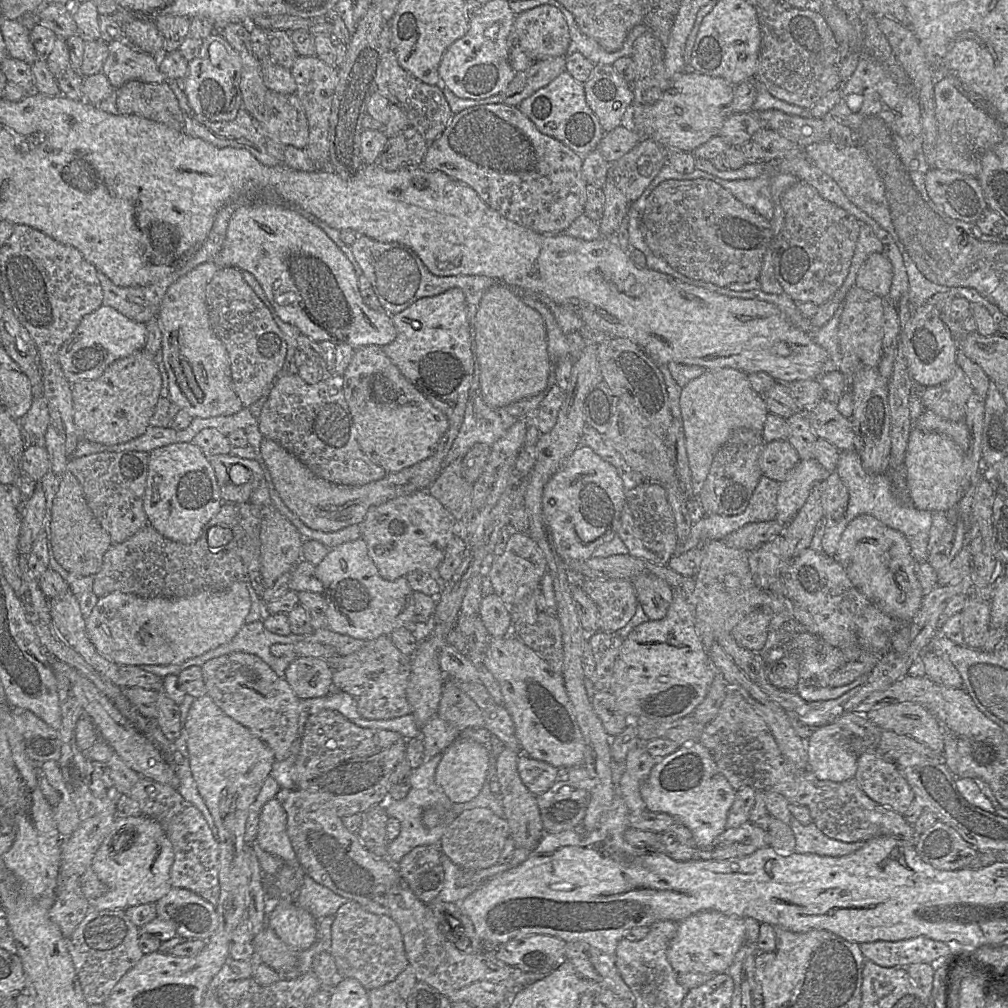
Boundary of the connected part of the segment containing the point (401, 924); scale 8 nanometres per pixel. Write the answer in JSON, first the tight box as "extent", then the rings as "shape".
{"extent":[384,883,532,996],"shape":[[[404,883],[391,887],[384,896],[389,916],[400,929],[405,953],[417,981],[430,985],[442,996],[478,981],[502,984],[508,989],[520,989],[532,983],[529,973],[505,964],[493,953],[468,953],[447,941],[429,905],[421,902]]]}

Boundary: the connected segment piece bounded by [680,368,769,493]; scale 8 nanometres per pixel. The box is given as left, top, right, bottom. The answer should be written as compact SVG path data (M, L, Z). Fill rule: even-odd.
M733 368L705 370L682 387L680 410L691 478L698 493L709 473L714 455L732 432L747 428L761 434L769 414L763 396L755 392L748 375Z

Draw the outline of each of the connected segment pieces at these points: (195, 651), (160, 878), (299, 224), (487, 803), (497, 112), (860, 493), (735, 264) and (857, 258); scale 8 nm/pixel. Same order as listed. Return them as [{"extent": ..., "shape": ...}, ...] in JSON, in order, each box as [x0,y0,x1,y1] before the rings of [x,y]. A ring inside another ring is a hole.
[{"extent":[85,581,250,666],"shape":[[[246,581],[235,582],[223,590],[204,590],[180,598],[143,598],[115,591],[99,598],[85,624],[87,635],[97,652],[119,666],[173,665],[229,642],[246,623],[250,608]]]},{"extent":[90,815,173,911],"shape":[[[146,815],[116,818],[92,861],[92,869],[98,879],[106,885],[107,891],[102,896],[90,900],[91,908],[124,911],[132,906],[155,904],[172,888],[170,869],[173,860],[171,842],[157,821]],[[120,830],[132,831],[134,841],[126,850],[115,852],[113,841]]]},{"extent":[213,204,394,349],"shape":[[[259,204],[237,209],[227,228],[226,239],[213,263],[219,268],[234,267],[252,274],[261,285],[278,317],[298,328],[301,334],[319,343],[348,344],[354,349],[384,347],[394,341],[392,316],[368,307],[360,294],[358,275],[340,248],[319,227],[286,206]]]},{"extent":[383,752,504,865],"shape":[[[489,752],[489,767],[488,775],[484,786],[480,790],[479,794],[469,802],[465,803],[452,803],[449,798],[443,793],[441,788],[435,783],[435,771],[437,765],[440,761],[441,755],[436,755],[430,759],[425,759],[425,761],[416,769],[412,769],[409,774],[410,779],[410,789],[405,798],[397,801],[387,800],[383,807],[386,814],[390,818],[395,818],[400,824],[399,835],[391,842],[387,844],[387,855],[386,859],[394,865],[398,865],[400,860],[408,854],[412,849],[419,846],[434,846],[438,847],[441,841],[441,837],[445,832],[447,825],[438,825],[434,828],[426,828],[422,824],[422,813],[423,811],[431,806],[442,806],[447,811],[459,815],[461,812],[474,808],[488,808],[497,817],[503,818],[504,811],[499,797],[495,796],[490,791],[490,783],[495,778],[495,764],[494,760],[490,756]]]},{"extent":[422,104,586,235],"shape":[[[488,104],[475,106],[453,114],[448,126],[433,142],[429,144],[422,166],[426,170],[439,171],[445,175],[470,186],[490,208],[503,217],[539,234],[556,235],[563,233],[571,223],[584,213],[586,181],[582,175],[583,156],[576,154],[559,140],[543,134],[536,125],[523,114],[518,107],[507,104]]]},{"extent":[822,450,933,562],"shape":[[[844,450],[839,452],[835,473],[848,489],[849,503],[847,511],[840,521],[833,525],[825,526],[822,537],[822,551],[827,556],[834,557],[846,525],[853,518],[865,514],[902,533],[909,543],[911,554],[916,562],[928,561],[928,542],[933,512],[915,507],[903,467],[897,470],[888,470],[886,474],[870,474],[862,467],[860,457],[855,450]]]},{"extent":[641,178,773,287],"shape":[[[704,178],[661,182],[648,196],[641,219],[657,239],[661,257],[674,270],[719,287],[757,280],[763,256],[773,241],[767,219]]]},{"extent":[840,221,883,292],"shape":[[[859,221],[859,236],[851,260],[851,266],[844,283],[840,287],[840,291],[848,292],[851,287],[855,286],[857,272],[860,266],[872,253],[877,252],[883,252],[881,241],[874,235],[869,225]]]}]

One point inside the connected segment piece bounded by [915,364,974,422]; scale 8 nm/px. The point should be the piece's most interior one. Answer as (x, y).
(948, 400)

